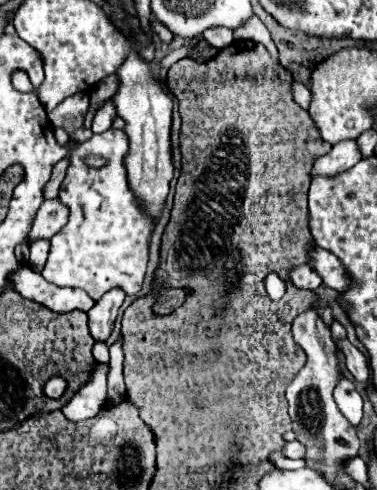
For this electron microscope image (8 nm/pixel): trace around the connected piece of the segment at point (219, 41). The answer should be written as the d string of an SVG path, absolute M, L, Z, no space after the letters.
M212 27L204 33L204 37L210 45L214 45L218 49L224 49L224 47L228 47L228 43L234 41L234 33L228 31L226 27Z

